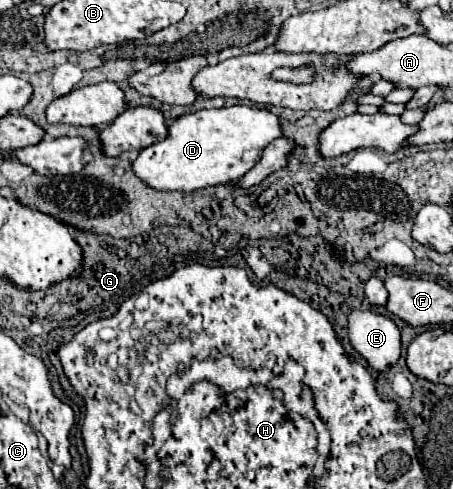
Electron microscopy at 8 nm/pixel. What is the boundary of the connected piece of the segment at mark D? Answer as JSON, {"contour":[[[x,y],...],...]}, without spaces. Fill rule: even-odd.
{"contour":[[[230,106],[220,110],[200,110],[192,114],[184,114],[178,120],[168,124],[168,136],[162,142],[150,144],[138,152],[138,158],[132,162],[132,172],[138,180],[154,190],[182,190],[194,192],[206,186],[218,186],[240,180],[260,158],[264,146],[268,142],[280,138],[280,122],[270,110],[250,108],[250,106]]]}

